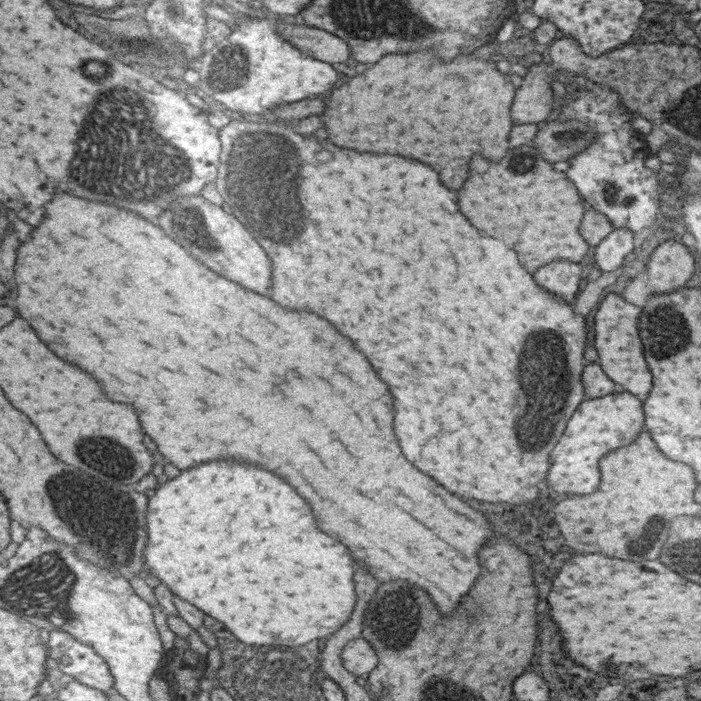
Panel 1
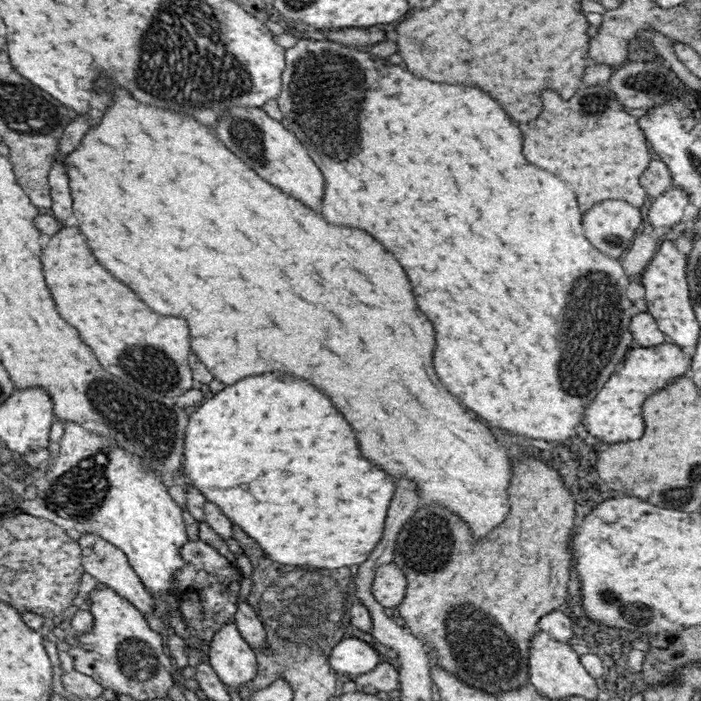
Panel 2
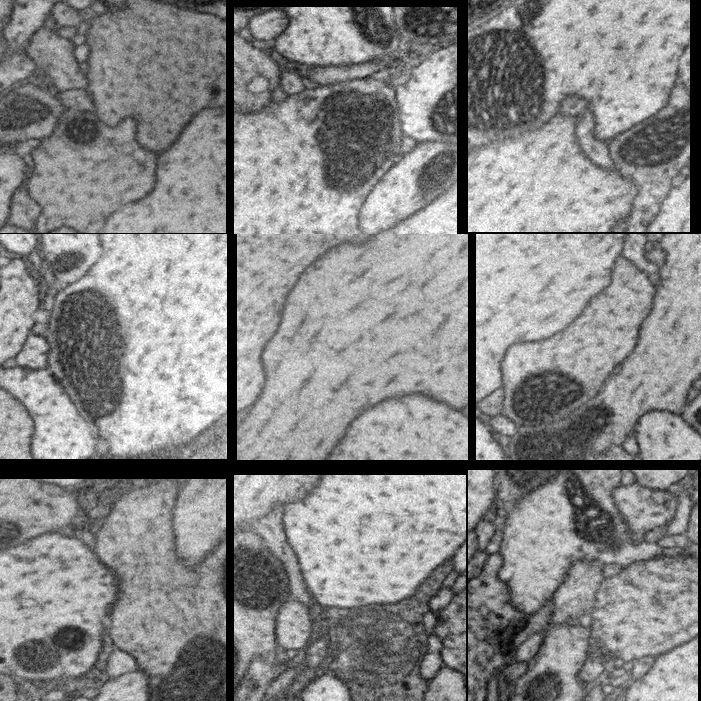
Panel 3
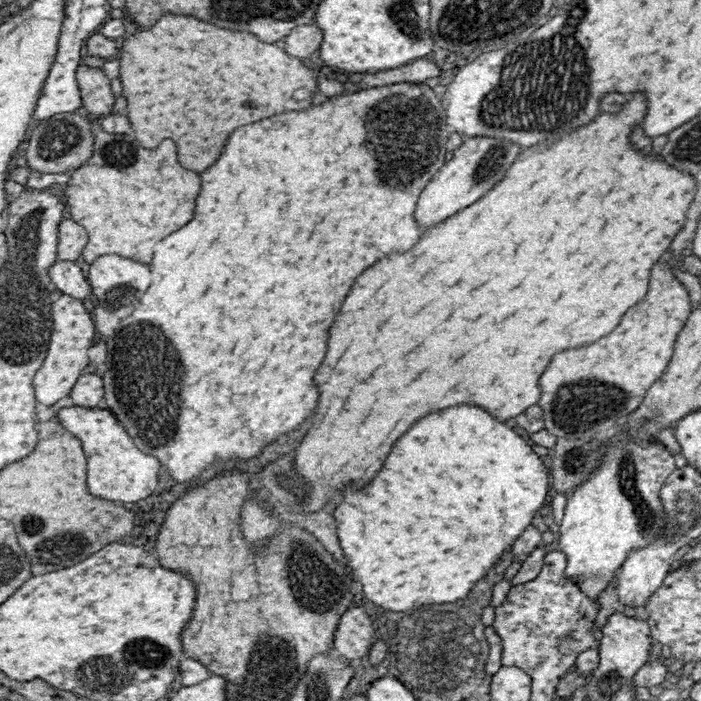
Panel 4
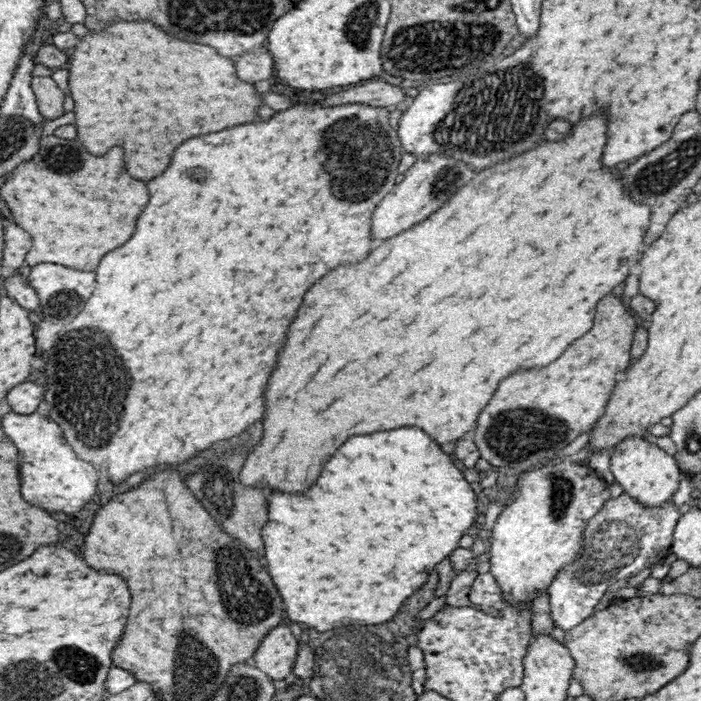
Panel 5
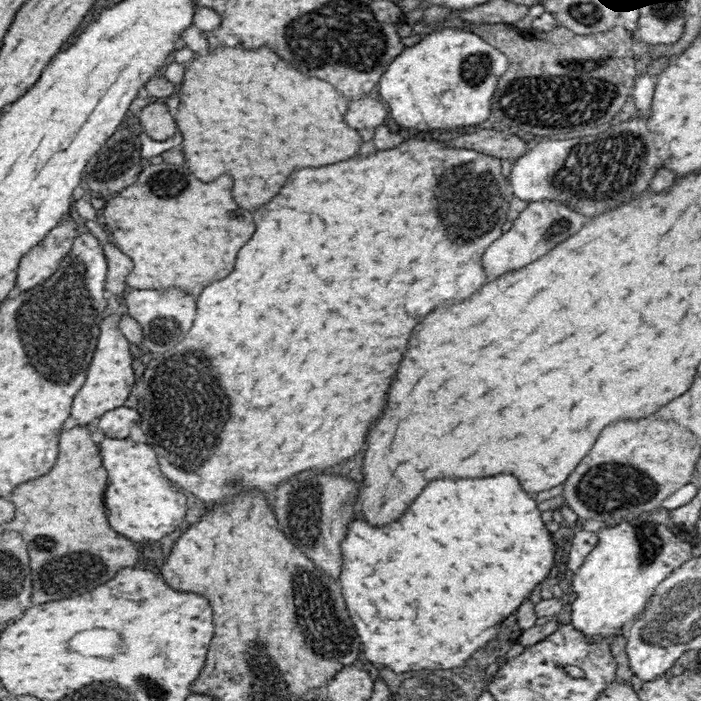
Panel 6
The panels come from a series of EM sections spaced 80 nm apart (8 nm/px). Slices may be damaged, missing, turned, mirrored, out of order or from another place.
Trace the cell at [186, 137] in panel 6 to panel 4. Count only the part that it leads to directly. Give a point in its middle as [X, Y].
[183, 78]

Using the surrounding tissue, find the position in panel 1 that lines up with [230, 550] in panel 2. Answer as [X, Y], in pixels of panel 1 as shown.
[199, 630]

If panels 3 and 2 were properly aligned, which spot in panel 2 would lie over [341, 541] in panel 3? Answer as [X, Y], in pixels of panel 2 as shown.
[341, 499]

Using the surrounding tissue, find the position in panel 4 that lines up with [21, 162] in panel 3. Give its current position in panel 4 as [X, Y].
[67, 192]

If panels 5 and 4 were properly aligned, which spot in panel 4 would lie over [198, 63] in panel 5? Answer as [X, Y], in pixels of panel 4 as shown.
[241, 48]

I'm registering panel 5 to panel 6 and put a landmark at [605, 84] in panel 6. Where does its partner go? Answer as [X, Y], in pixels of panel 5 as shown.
[487, 27]

